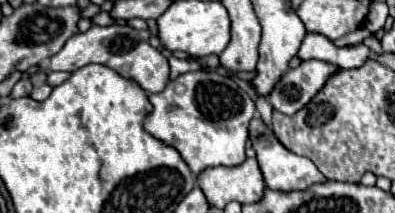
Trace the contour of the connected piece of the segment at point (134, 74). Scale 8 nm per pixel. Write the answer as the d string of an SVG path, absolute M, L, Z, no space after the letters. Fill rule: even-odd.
M113 24L107 28L91 26L87 32L79 32L71 36L65 46L51 56L49 70L63 70L63 72L75 72L87 64L103 64L113 68L125 78L135 80L145 92L153 94L163 90L169 82L169 62L167 58L149 44L151 34L147 30L135 30L127 24Z

